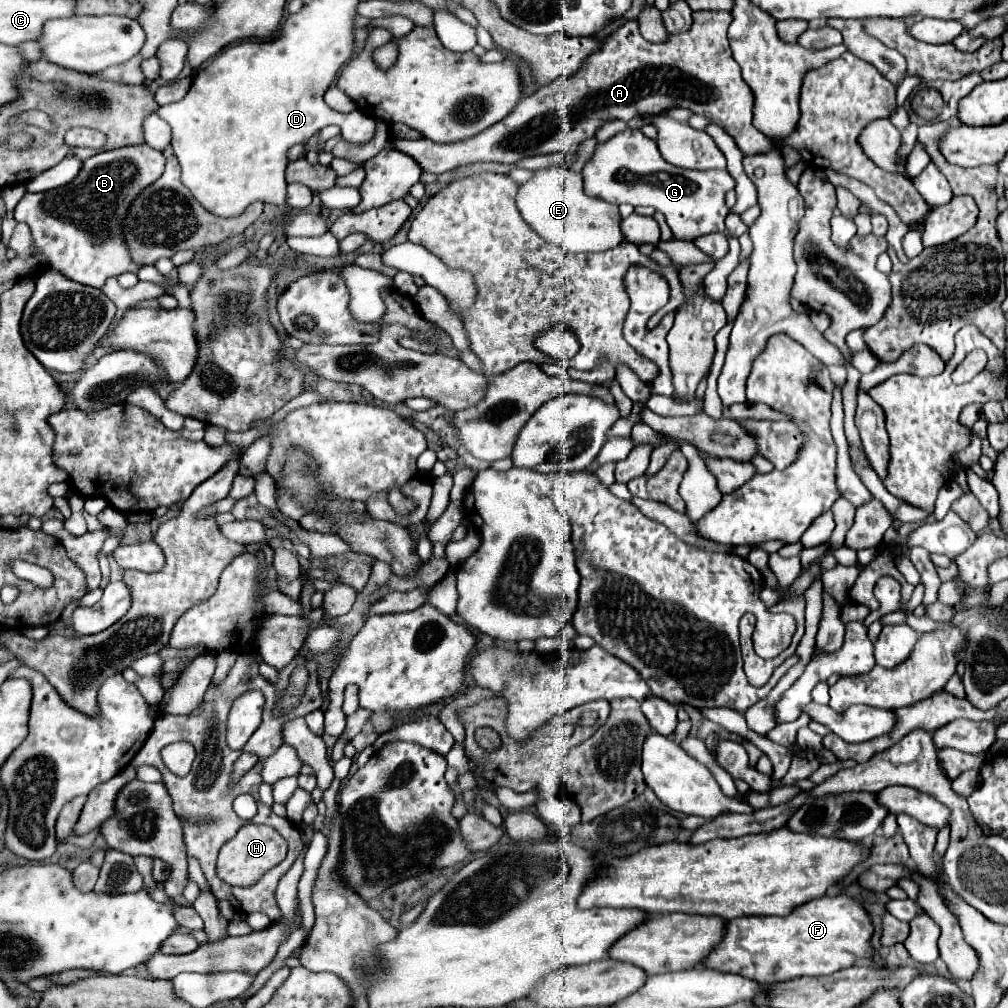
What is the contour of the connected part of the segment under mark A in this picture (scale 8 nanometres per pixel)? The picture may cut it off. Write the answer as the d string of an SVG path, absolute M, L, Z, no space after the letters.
M693 12L693 24L687 32L669 34L665 42L653 44L641 36L639 22L629 20L603 38L601 50L585 60L579 74L557 78L537 88L531 96L521 98L507 118L475 138L455 144L437 144L427 138L391 140L389 146L417 158L425 172L437 174L473 162L515 164L535 154L573 154L607 120L629 122L635 116L661 114L673 106L681 106L693 114L711 118L713 124L731 134L743 156L765 154L773 144L753 126L753 92L741 78L741 68L731 56L727 42L729 24L729 12Z

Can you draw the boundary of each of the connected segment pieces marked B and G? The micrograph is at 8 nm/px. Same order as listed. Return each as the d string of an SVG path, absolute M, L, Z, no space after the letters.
M147 144L99 152L83 162L81 174L69 186L43 194L25 192L15 206L15 220L29 224L35 246L45 254L49 268L59 270L75 282L101 288L111 276L139 270L123 240L121 224L129 204L143 188L153 184L163 170L163 152Z
M627 128L607 142L599 142L593 156L581 170L583 186L589 196L603 198L611 204L651 206L665 214L673 236L679 240L693 240L711 232L725 232L725 218L729 209L725 194L735 188L735 180L727 170L685 170L671 166L659 154L655 140L643 136L641 130Z

